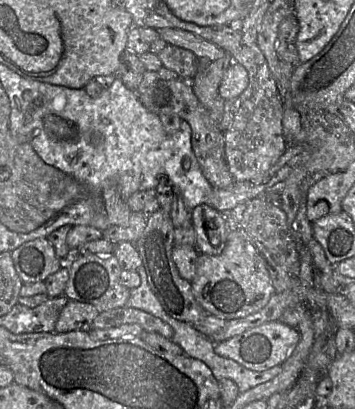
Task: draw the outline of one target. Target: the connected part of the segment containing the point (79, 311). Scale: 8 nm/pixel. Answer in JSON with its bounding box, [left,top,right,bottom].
[55,300,99,332]

